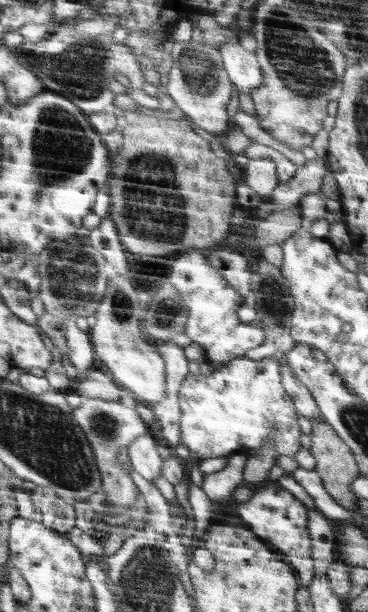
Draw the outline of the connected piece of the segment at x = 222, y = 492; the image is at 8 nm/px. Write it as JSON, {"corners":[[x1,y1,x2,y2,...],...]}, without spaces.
{"corners":[[241,453,229,456,228,462,220,472,203,476,202,492,215,503,226,503,232,490,242,484,243,471,248,460,249,457]]}

